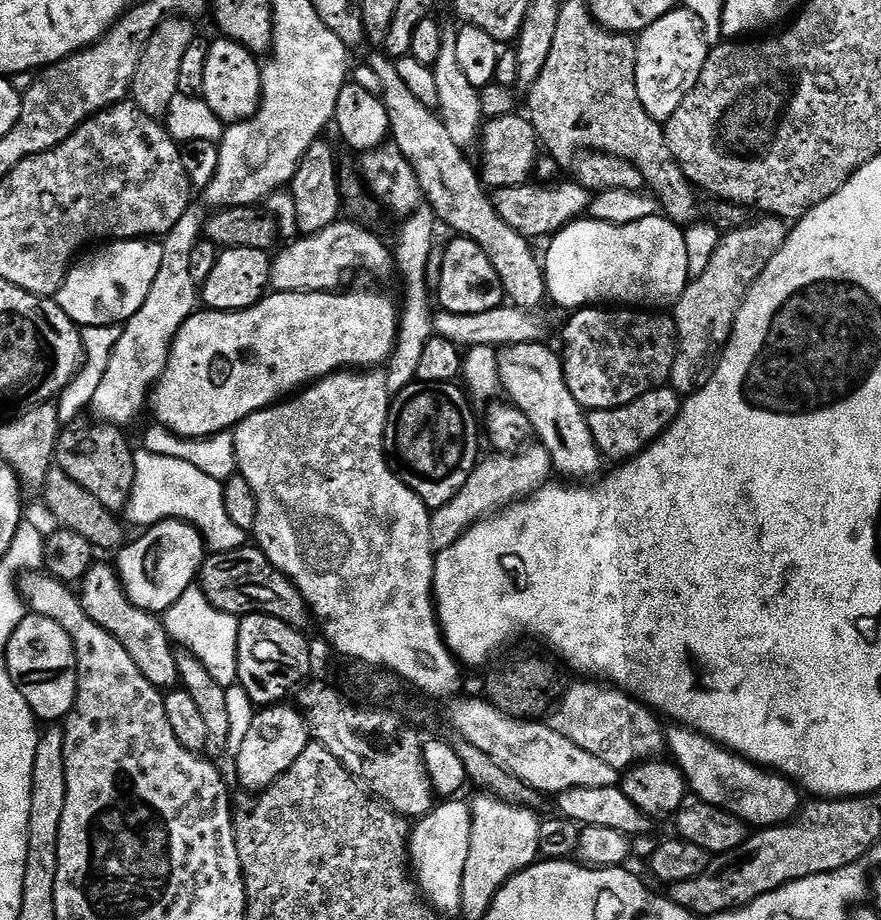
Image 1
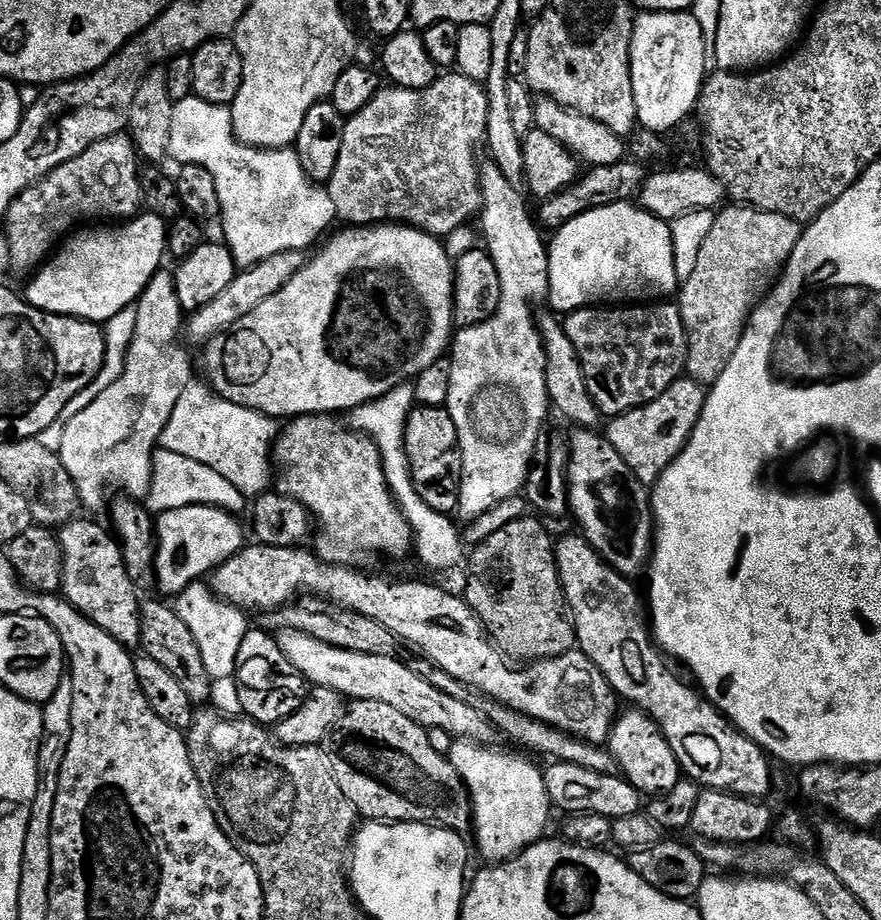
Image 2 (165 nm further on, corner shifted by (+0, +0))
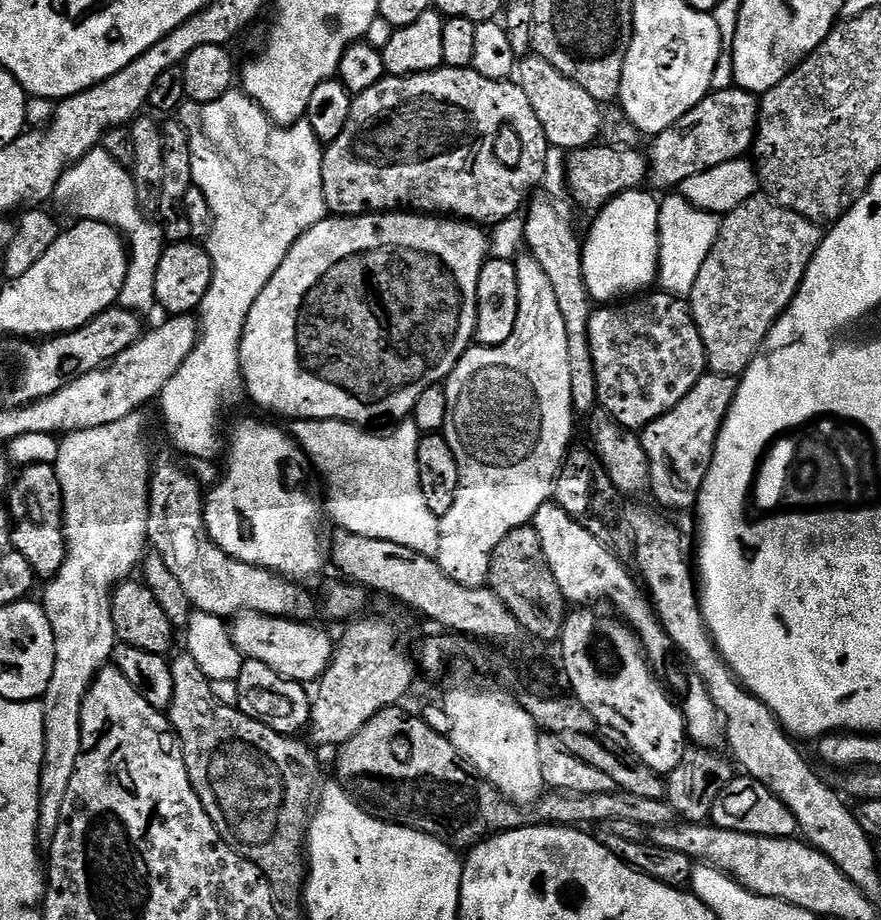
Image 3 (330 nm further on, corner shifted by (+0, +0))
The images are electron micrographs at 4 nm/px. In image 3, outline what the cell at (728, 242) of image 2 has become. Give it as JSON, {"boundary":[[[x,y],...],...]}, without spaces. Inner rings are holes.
{"boundary":[[[764,194],[753,196],[720,220],[720,233],[710,254],[706,254],[706,262],[702,262],[702,270],[698,270],[698,278],[694,281],[690,297],[692,317],[702,334],[708,368],[715,375],[737,378],[744,375],[744,371],[760,351],[766,334],[798,294],[802,278],[821,239],[821,225],[794,210],[783,208]]]}

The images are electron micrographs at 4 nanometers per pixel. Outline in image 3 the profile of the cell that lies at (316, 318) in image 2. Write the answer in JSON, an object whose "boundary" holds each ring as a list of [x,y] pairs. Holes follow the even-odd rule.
{"boundary":[[[382,212],[366,216],[332,216],[315,224],[286,254],[282,266],[266,282],[258,302],[250,306],[244,337],[240,343],[240,375],[248,396],[260,408],[297,420],[345,420],[348,424],[368,426],[371,420],[400,422],[411,417],[414,406],[426,390],[443,385],[462,354],[473,347],[478,318],[478,274],[490,252],[490,236],[483,227],[436,214]]]}

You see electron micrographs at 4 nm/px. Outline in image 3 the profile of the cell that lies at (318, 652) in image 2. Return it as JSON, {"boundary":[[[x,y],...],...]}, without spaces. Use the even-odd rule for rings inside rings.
{"boundary":[[[246,612],[231,621],[232,641],[245,660],[264,662],[270,670],[282,674],[282,678],[296,680],[305,686],[319,681],[332,663],[334,640],[319,632],[312,624],[299,624],[299,619],[283,616],[263,616]]]}

